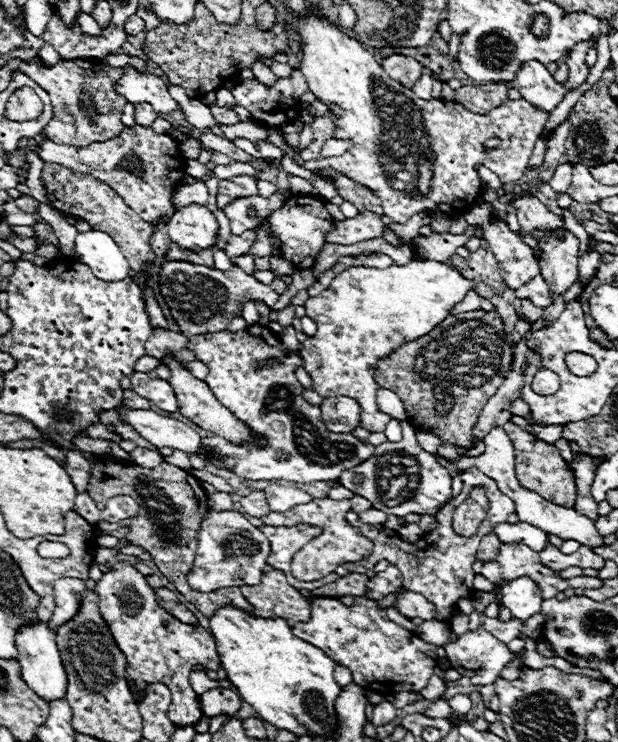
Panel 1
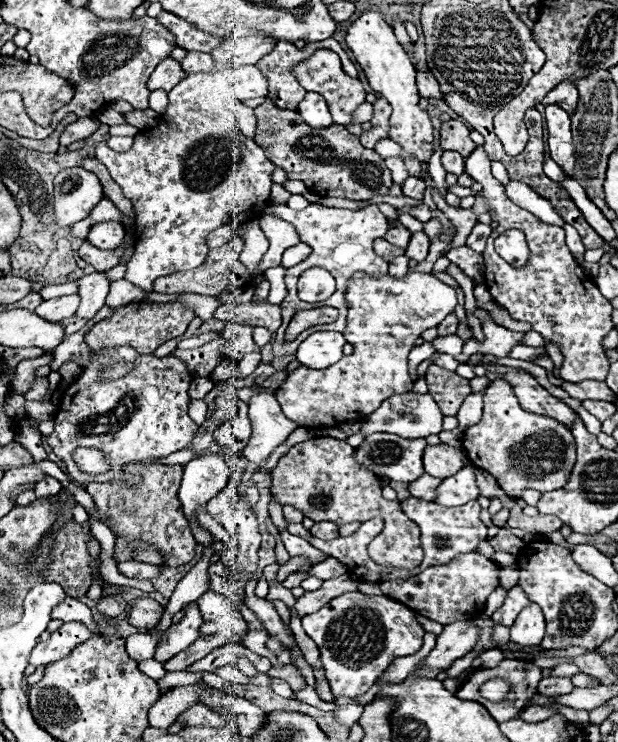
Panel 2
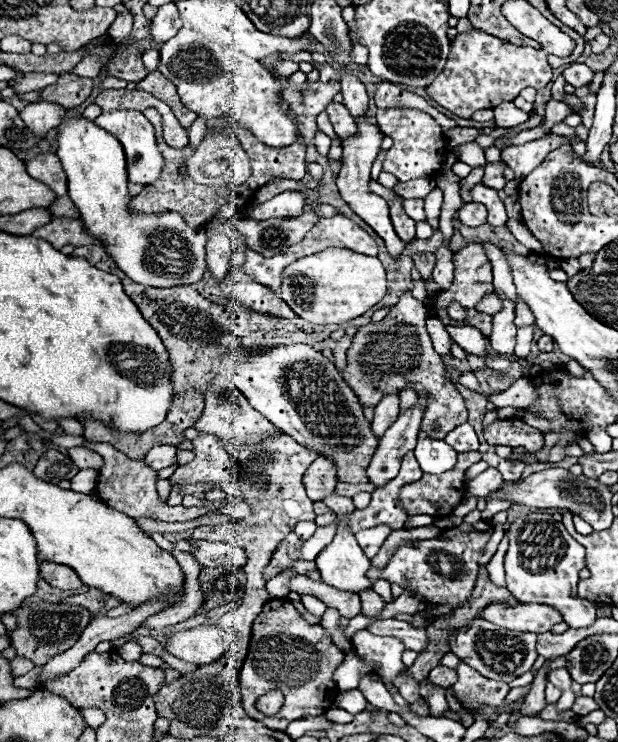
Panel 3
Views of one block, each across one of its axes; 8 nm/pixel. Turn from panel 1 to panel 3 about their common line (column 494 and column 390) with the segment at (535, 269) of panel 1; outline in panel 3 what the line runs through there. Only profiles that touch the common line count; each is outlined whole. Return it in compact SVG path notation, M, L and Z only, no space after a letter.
M364 116L360 122L358 122L358 134L348 138L342 148L344 148L344 156L342 156L342 168L340 168L340 174L336 178L336 186L340 190L340 196L348 202L348 206L364 220L368 222L374 232L386 242L386 248L388 248L388 254L392 258L398 258L404 248L406 248L406 242L402 242L398 238L398 234L394 232L392 228L392 222L390 222L390 214L388 214L388 202L384 198L380 198L378 194L372 194L368 190L368 182L370 182L370 166L374 162L374 158L378 156L378 150L380 150L380 142L382 142L382 132L378 130L378 126L368 118Z

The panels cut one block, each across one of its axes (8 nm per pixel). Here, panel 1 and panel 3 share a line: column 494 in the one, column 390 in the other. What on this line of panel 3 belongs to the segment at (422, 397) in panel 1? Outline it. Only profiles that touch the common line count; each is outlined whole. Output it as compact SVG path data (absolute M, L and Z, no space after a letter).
M404 292L400 302L388 312L382 322L372 322L362 326L348 348L348 366L342 378L354 390L358 400L366 406L374 406L386 392L400 392L408 384L414 384L416 392L428 400L428 408L420 430L430 432L434 438L446 436L458 424L468 420L464 398L456 386L446 378L446 370L440 354L434 352L430 336L426 332L428 310L422 302Z

